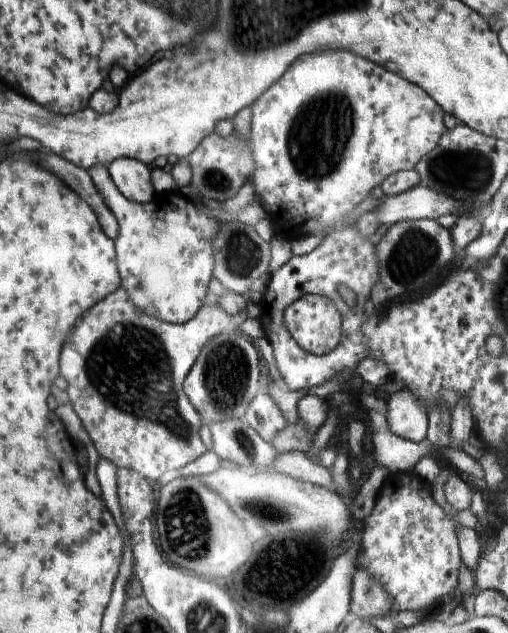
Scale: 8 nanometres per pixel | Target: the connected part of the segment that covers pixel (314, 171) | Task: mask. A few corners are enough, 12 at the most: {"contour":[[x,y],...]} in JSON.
{"contour":[[304,54],[251,106],[256,198],[334,227],[447,132],[423,87]]}

